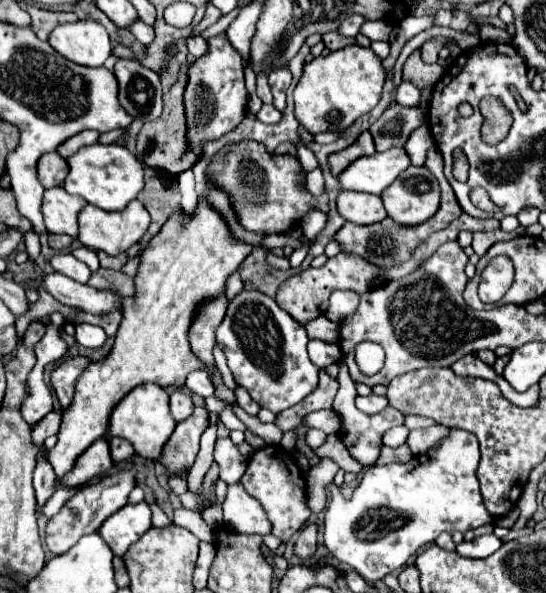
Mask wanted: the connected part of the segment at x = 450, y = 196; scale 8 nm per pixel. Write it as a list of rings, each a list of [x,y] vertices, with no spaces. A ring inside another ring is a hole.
[[[432,147],[428,151],[428,159],[426,159],[426,167],[432,171],[432,175],[438,179],[440,187],[442,187],[442,201],[440,201],[440,209],[436,211],[436,215],[420,225],[414,225],[414,227],[404,227],[404,225],[398,225],[396,221],[392,221],[390,217],[386,217],[384,221],[380,223],[372,223],[372,225],[356,225],[356,223],[346,223],[338,233],[336,233],[336,239],[342,243],[342,251],[344,253],[356,253],[364,259],[368,259],[370,263],[374,265],[394,265],[398,261],[408,261],[410,259],[410,253],[416,249],[416,245],[420,245],[424,239],[428,239],[430,233],[434,231],[440,231],[444,227],[448,227],[456,217],[462,215],[462,207],[450,187],[450,183],[446,181],[444,177],[444,165],[442,165],[442,155],[436,147]]]

